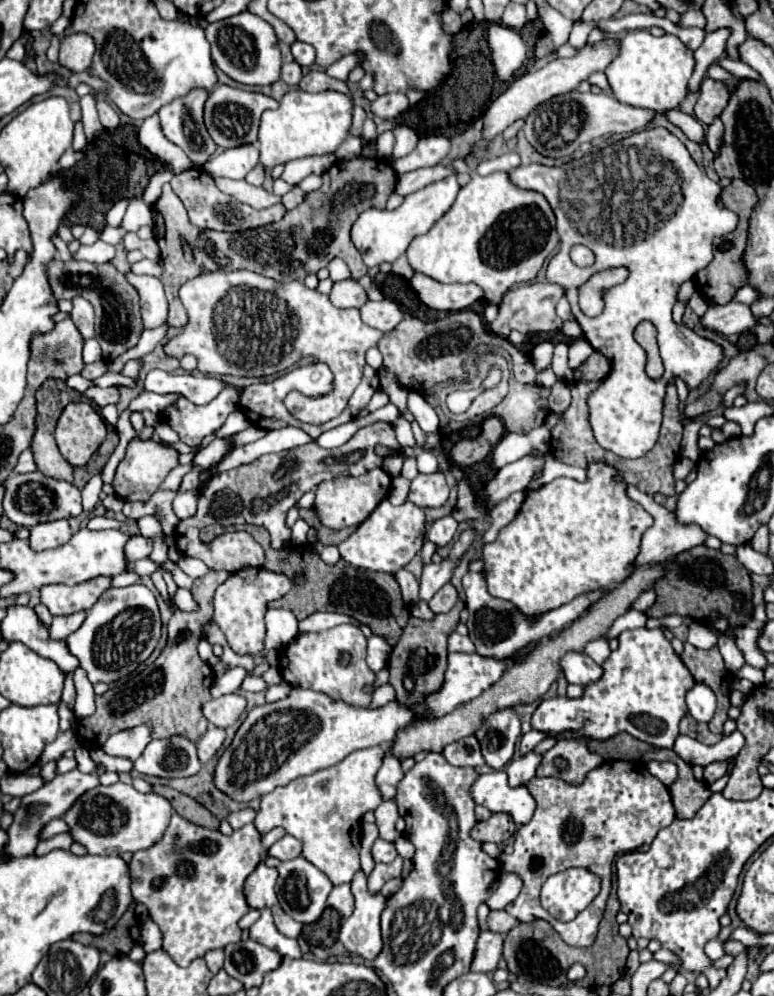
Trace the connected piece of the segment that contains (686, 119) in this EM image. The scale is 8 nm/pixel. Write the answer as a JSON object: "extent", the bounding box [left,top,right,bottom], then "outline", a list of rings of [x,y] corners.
{"extent":[668,109,704,145],"outline":[[[676,109],[668,111],[668,117],[670,117],[670,121],[672,121],[674,125],[678,125],[678,127],[686,133],[688,139],[696,141],[698,145],[704,143],[704,125],[702,125],[700,121],[696,121],[694,117],[690,117],[690,115],[686,115],[686,113],[680,113],[680,111],[676,111]]]}

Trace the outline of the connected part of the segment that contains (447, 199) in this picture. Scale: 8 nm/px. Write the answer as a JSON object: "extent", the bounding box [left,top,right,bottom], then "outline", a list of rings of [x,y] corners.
{"extent":[352,173,460,267],"outline":[[[454,173],[450,177],[434,181],[434,183],[426,185],[424,189],[408,195],[404,199],[404,203],[394,211],[388,211],[388,209],[384,209],[384,211],[380,211],[380,209],[364,211],[352,227],[352,241],[360,249],[360,253],[364,255],[364,263],[368,267],[376,267],[384,261],[392,263],[394,259],[398,259],[408,249],[412,237],[428,233],[428,229],[452,207],[458,191],[460,191],[458,173]]]}

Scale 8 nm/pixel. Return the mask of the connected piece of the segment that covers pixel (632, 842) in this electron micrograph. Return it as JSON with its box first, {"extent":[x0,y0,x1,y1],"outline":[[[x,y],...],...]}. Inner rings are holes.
{"extent":[500,761,676,947],"outline":[[[608,761],[608,763],[600,765],[598,769],[594,769],[592,773],[588,773],[588,777],[584,779],[582,785],[564,785],[564,781],[560,781],[556,777],[544,777],[544,779],[534,777],[528,783],[528,791],[536,801],[536,811],[534,811],[534,815],[528,823],[518,827],[516,837],[514,837],[514,851],[510,855],[506,855],[506,853],[500,855],[502,873],[516,873],[524,881],[520,895],[512,903],[506,905],[506,911],[512,917],[516,917],[518,921],[524,921],[524,923],[534,921],[534,919],[546,919],[568,945],[590,947],[596,939],[598,923],[604,915],[606,899],[610,895],[610,885],[612,885],[610,865],[612,865],[614,857],[622,855],[622,853],[632,853],[644,843],[652,843],[654,837],[658,835],[658,831],[668,827],[676,819],[674,805],[672,805],[672,799],[670,799],[670,791],[660,779],[650,775],[648,769],[640,761]],[[570,867],[590,869],[594,875],[600,877],[602,891],[590,903],[590,907],[586,907],[582,913],[578,913],[578,917],[574,921],[562,923],[562,921],[552,919],[550,913],[546,909],[542,909],[538,895],[540,895],[540,887],[544,885],[544,881],[550,875],[564,871],[564,869],[570,869]]]}

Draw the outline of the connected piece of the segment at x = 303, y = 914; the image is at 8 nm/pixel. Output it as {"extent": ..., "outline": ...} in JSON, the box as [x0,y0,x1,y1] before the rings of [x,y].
{"extent":[276,857,332,923],"outline":[[[296,857],[290,861],[282,861],[278,865],[278,883],[276,883],[276,895],[280,901],[280,907],[296,921],[300,923],[314,923],[324,907],[326,907],[326,899],[328,893],[332,891],[332,883],[328,881],[328,877],[324,877],[322,871],[318,871],[310,861],[306,861],[304,857]]]}

